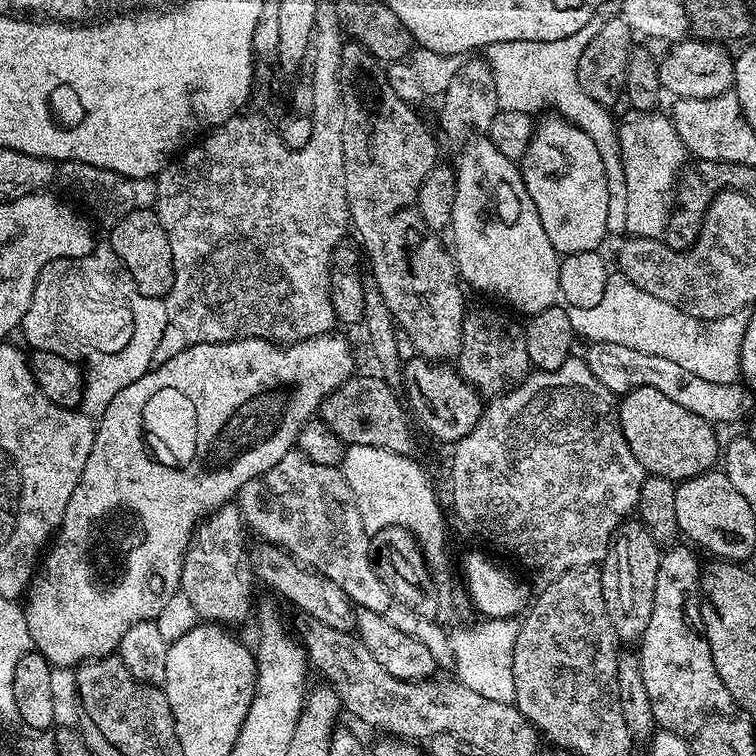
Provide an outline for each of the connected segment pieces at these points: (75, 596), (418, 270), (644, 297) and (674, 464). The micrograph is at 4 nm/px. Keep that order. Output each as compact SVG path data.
M336 335L315 336L287 346L258 338L227 340L221 344L189 344L180 354L170 358L170 362L153 367L142 378L138 378L138 382L130 382L130 386L120 391L118 398L114 398L114 402L106 406L103 416L98 420L90 458L86 458L86 470L82 470L82 478L78 478L78 486L74 486L70 502L66 502L66 514L54 533L50 547L43 553L42 563L28 585L26 599L22 604L35 651L41 652L49 664L57 668L75 669L85 660L113 655L120 647L122 634L126 634L130 626L143 620L155 620L158 614L162 614L166 602L170 602L170 598L174 598L174 594L180 591L184 555L188 553L192 534L201 521L223 504L233 503L239 497L242 486L250 482L250 478L270 470L274 462L282 462L286 453L293 451L302 426L319 413L320 405L326 397L352 379L357 371L356 360L352 357L352 348L348 345L347 338Z
M355 42L345 43L344 49L342 50L340 85L342 86L344 109L346 110L346 122L344 123L344 165L346 166L346 202L348 203L348 215L350 217L351 227L354 229L354 232L356 228L361 242L364 243L364 250L368 254L368 260L372 266L371 279L376 282L378 290L381 291L382 298L385 300L386 306L389 307L389 312L398 325L398 328L410 334L410 339L416 347L417 357L429 362L455 361L462 346L463 318L466 313L466 305L464 306L465 289L462 287L460 274L456 271L456 261L453 253L449 249L448 252L444 249L443 242L439 240L441 237L435 231L429 231L417 208L420 187L430 174L432 168L438 164L438 158L436 158L436 140L428 133L427 126L420 121L420 116L416 113L417 109L413 105L406 103L402 98L398 98L398 94L394 94L394 89L390 86L390 78L388 77L385 65L373 58L361 44Z
M619 272L609 273L604 293L597 305L591 308L567 307L567 317L570 318L572 331L577 337L582 336L589 343L615 342L622 346L633 347L634 350L641 350L643 353L657 354L658 357L677 363L690 374L697 374L698 377L715 384L732 384L741 377L741 346L753 313L752 308L743 308L734 314L728 314L726 318L709 321L696 319L668 302L639 290L638 286L634 286Z
M654 386L635 388L619 397L618 423L645 473L673 482L709 471L722 452L722 444L716 441L717 429L709 421L686 410L686 406L678 406L678 402L654 390Z

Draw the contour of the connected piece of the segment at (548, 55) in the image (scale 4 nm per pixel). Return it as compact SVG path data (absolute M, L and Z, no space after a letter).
M603 11L596 12L578 34L562 38L558 42L498 42L486 49L486 59L496 75L496 93L501 109L553 108L557 117L578 126L594 142L602 158L602 170L606 174L606 226L609 233L626 233L626 174L620 153L620 133L617 117L612 117L605 105L594 102L578 82L578 58L582 50L602 30L606 19Z

